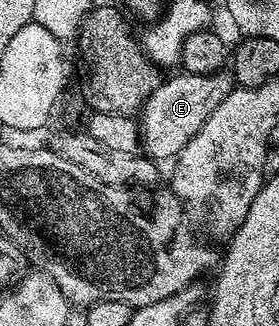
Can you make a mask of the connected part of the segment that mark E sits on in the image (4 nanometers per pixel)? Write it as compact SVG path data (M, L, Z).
M224 69L214 75L189 75L175 73L172 79L164 78L159 88L143 103L137 115L137 130L141 136L141 147L156 161L174 160L193 141L193 137L209 121L209 113L225 101L233 89L233 75Z

